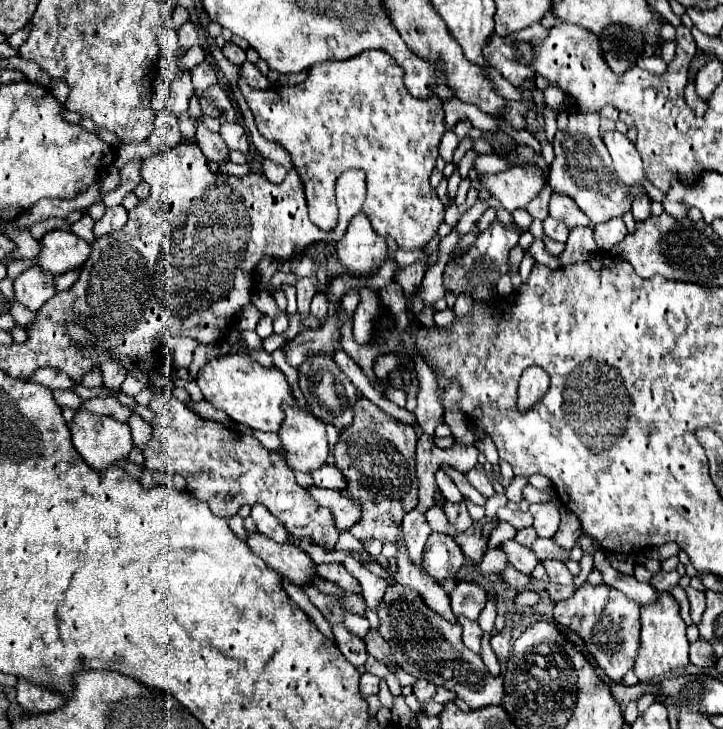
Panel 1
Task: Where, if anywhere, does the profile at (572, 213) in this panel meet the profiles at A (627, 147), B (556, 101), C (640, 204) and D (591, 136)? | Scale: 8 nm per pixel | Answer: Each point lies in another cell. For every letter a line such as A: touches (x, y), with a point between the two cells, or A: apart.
A: apart
B: apart
C: apart
D: touches (576, 204)

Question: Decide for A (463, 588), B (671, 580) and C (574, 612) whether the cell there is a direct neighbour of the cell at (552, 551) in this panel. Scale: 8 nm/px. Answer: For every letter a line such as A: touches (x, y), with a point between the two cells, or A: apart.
A: apart
B: apart
C: apart

